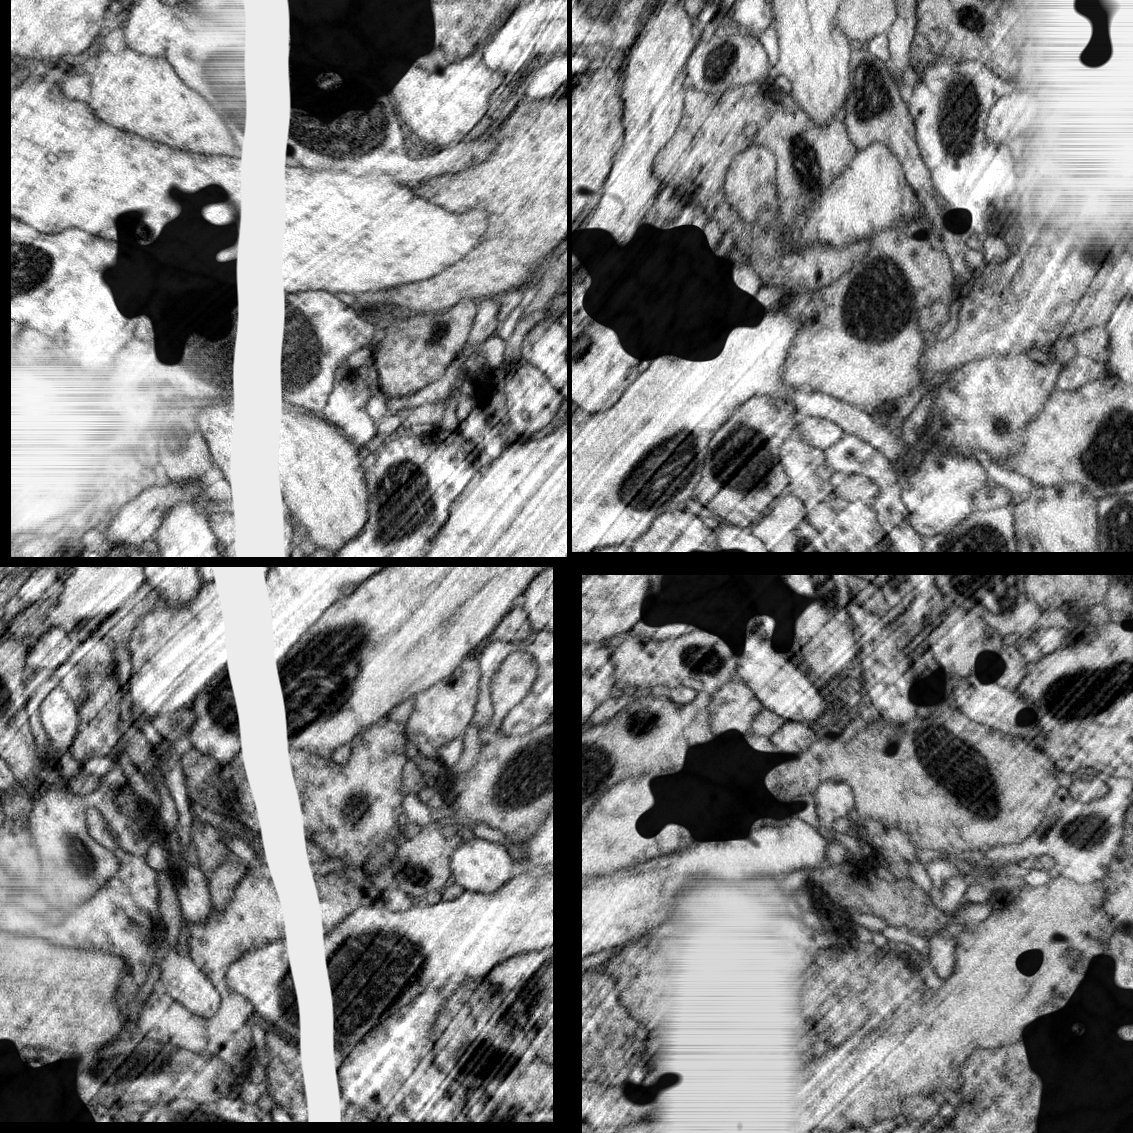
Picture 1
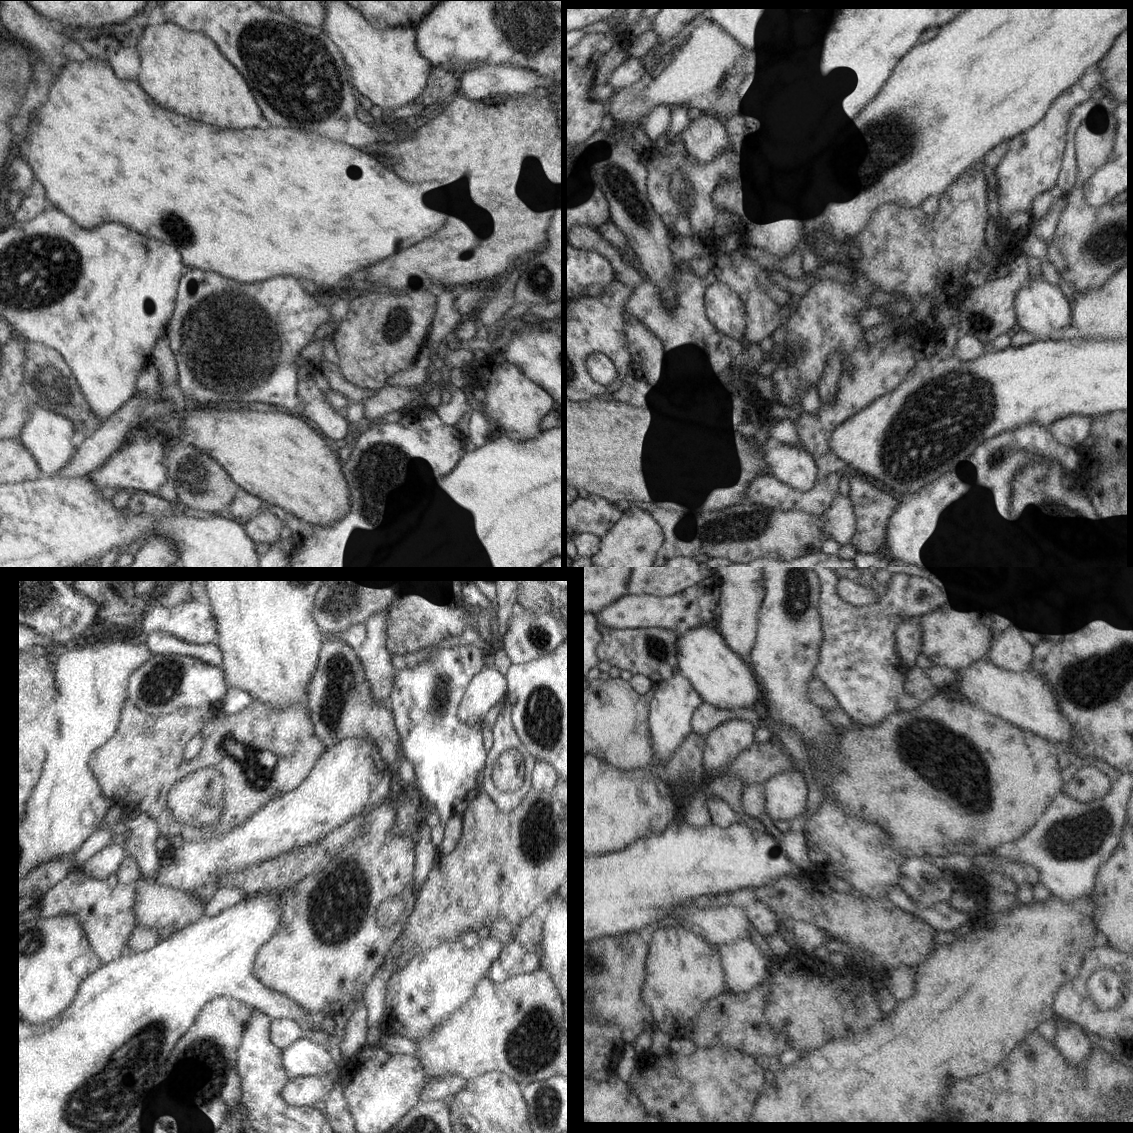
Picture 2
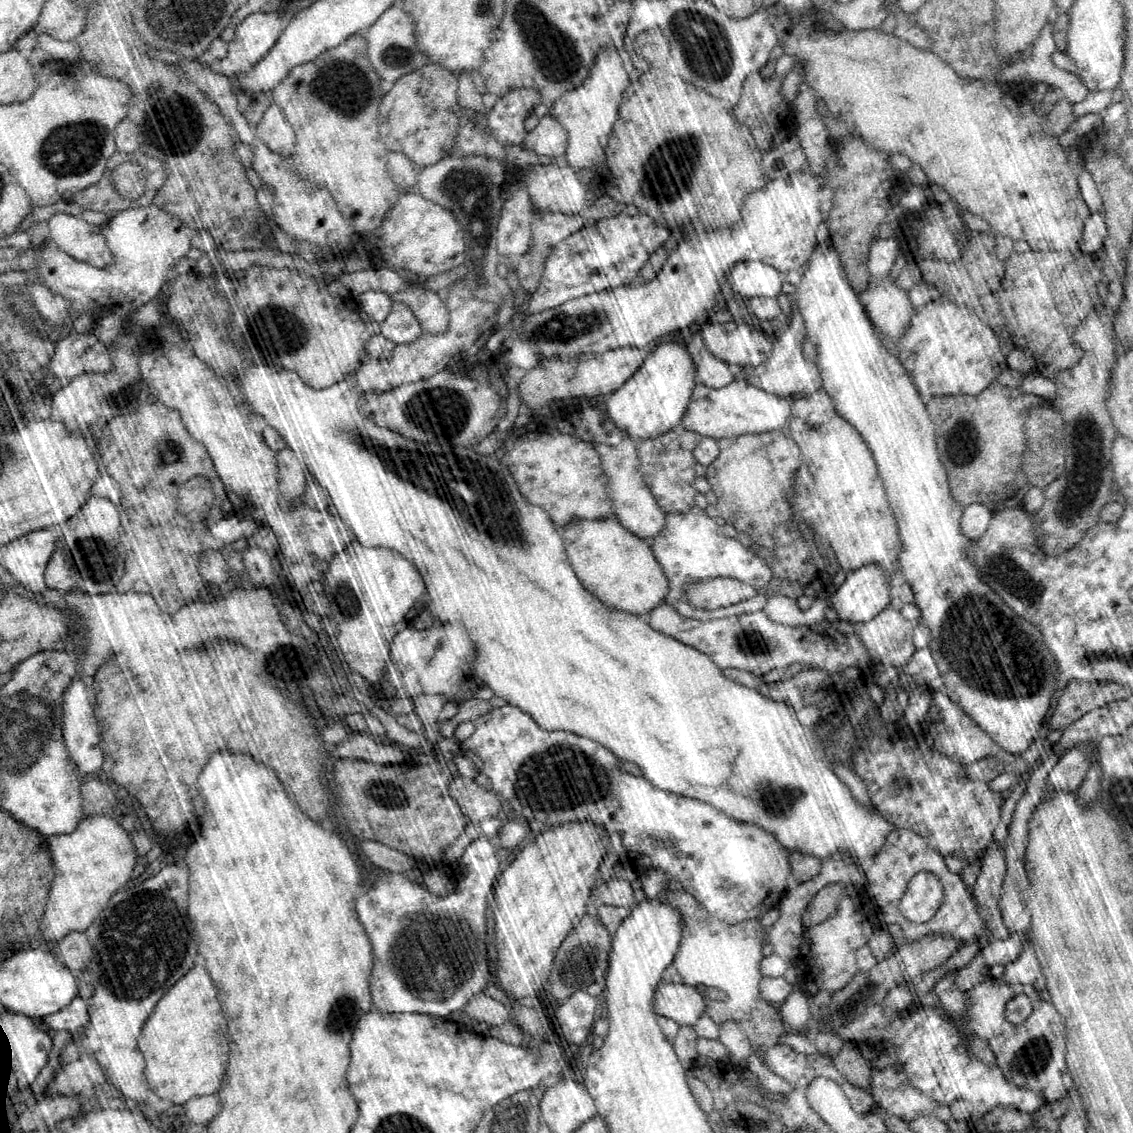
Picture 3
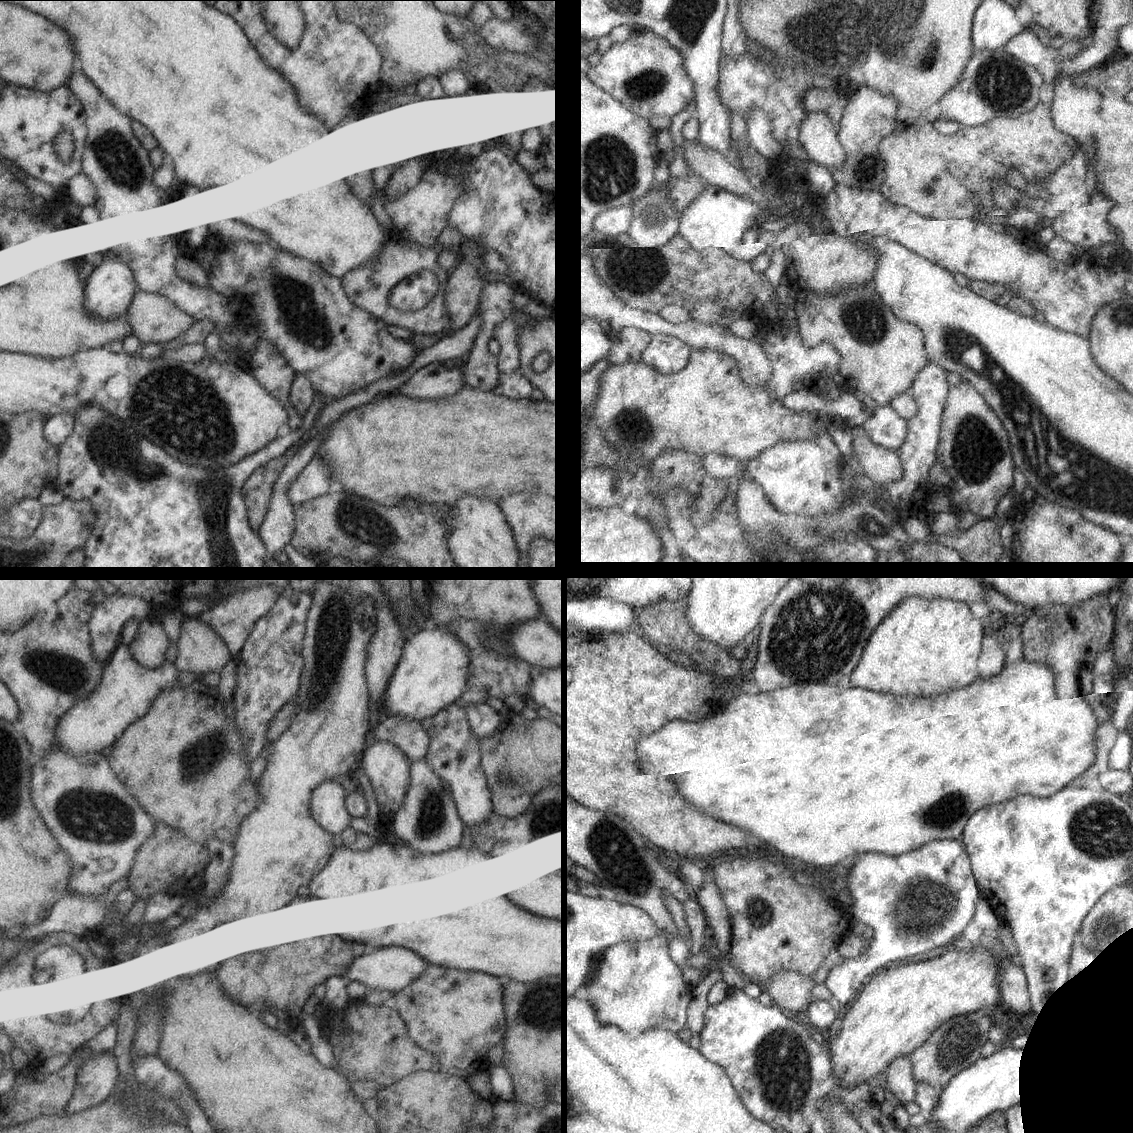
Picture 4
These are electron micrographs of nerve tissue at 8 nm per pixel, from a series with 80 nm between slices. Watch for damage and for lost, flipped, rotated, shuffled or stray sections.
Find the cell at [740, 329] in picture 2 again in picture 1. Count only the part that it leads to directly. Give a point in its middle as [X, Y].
[126, 921]

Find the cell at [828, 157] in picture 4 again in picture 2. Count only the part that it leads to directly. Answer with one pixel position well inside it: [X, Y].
[371, 651]

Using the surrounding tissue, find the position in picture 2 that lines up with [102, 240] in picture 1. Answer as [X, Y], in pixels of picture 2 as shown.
[135, 237]

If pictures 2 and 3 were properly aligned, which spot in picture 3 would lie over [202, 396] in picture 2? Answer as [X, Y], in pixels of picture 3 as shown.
[491, 972]

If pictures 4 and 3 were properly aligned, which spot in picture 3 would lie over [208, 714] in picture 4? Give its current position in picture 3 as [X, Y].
[632, 180]

